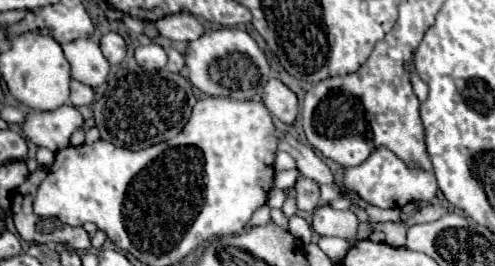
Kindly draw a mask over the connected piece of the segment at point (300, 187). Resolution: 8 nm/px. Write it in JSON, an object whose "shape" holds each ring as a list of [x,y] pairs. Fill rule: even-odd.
{"shape":[[[300,176],[296,182],[296,194],[298,194],[298,208],[312,212],[318,206],[320,200],[320,190],[318,190],[318,182]]]}

